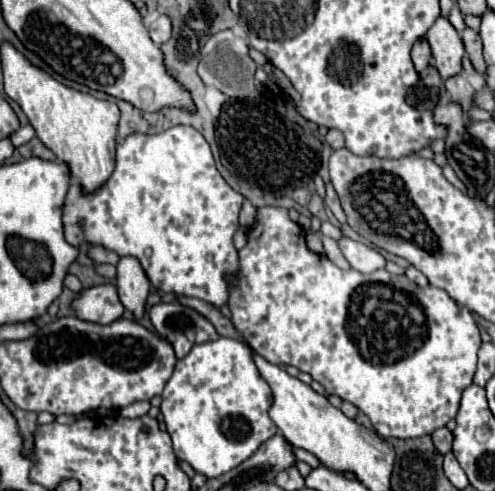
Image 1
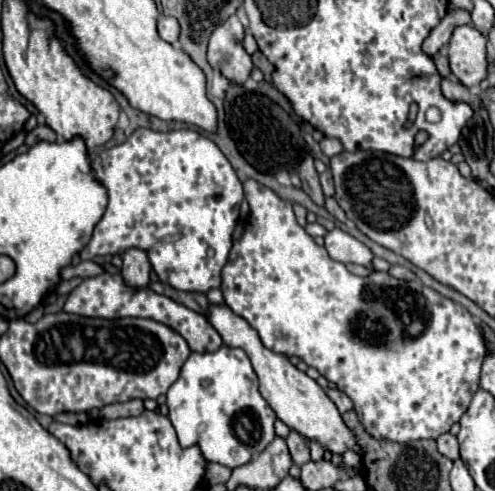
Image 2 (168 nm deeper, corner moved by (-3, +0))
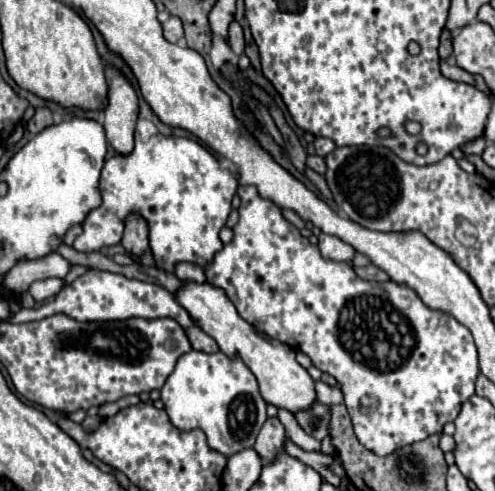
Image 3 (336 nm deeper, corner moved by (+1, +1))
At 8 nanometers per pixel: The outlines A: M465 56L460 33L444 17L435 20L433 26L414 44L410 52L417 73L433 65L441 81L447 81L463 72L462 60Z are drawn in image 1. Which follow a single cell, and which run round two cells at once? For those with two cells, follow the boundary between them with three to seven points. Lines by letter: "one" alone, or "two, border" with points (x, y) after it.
A: two, border (424, 37), (429, 51), (432, 64)

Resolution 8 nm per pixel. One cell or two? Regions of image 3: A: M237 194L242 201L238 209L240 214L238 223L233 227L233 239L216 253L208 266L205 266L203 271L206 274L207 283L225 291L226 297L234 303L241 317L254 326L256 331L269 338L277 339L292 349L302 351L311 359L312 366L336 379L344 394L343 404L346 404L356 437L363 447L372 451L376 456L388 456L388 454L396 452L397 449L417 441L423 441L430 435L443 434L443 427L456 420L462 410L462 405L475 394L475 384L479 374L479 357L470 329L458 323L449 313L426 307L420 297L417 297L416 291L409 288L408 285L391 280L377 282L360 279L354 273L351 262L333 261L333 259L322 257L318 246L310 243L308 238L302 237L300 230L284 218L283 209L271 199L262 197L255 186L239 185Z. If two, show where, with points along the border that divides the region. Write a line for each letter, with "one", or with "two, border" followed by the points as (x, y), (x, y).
A: one

